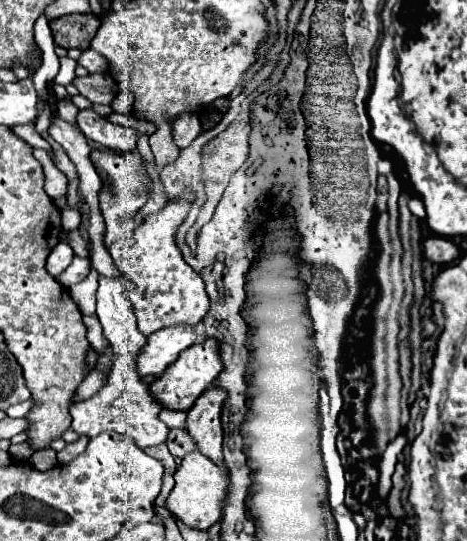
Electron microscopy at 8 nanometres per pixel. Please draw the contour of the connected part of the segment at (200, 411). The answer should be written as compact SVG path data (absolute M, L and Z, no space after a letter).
M209 387L195 405L187 411L187 429L197 443L201 453L207 453L215 463L223 465L221 443L223 443L223 427L221 427L221 407L227 399L227 391L219 387Z

